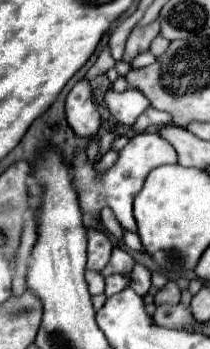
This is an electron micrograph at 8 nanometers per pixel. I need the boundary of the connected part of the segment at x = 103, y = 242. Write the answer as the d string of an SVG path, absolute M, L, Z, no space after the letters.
M88 229L86 235L88 235L88 261L86 261L86 269L102 271L106 267L108 259L110 259L112 243L98 229Z

